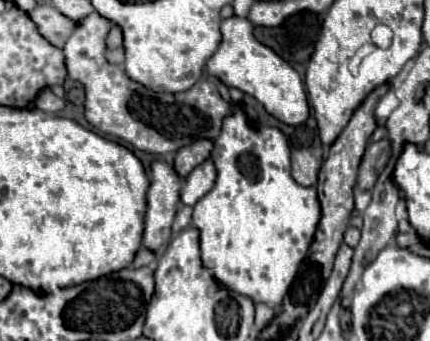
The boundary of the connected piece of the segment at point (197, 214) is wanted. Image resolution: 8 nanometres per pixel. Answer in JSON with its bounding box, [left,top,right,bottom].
[191,105,321,305]

